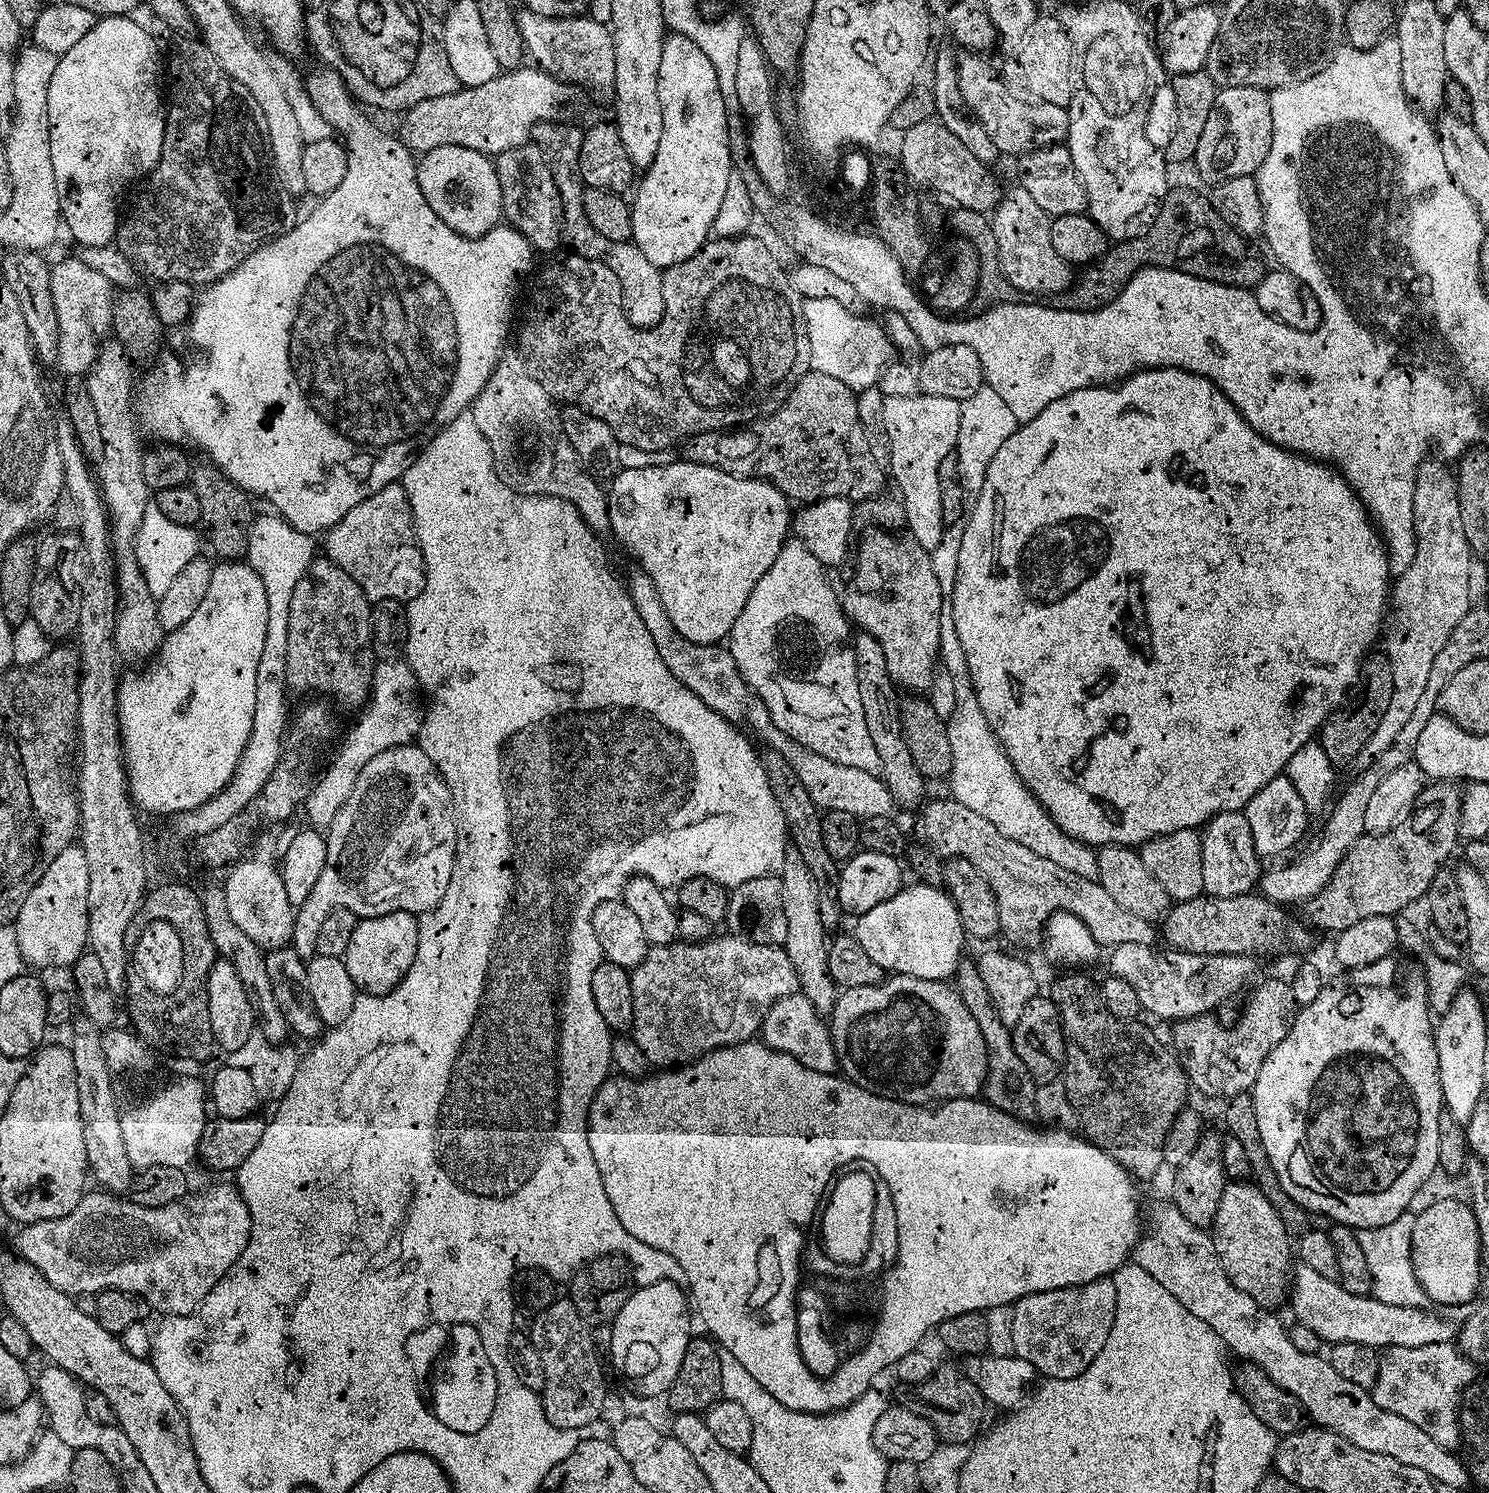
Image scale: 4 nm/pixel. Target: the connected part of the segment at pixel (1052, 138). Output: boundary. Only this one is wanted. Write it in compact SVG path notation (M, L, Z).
M964 54L959 57L958 88L969 113L990 134L990 145L1013 158L1036 149L1063 145L1068 138L1070 118L1067 108L1036 102L1027 104L1019 100L1002 81L996 72L984 61L980 54Z

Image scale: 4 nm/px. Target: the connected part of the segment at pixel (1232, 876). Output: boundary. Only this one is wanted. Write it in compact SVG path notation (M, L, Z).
M1243 811L1223 812L1203 825L1200 832L1202 850L1202 886L1209 896L1234 898L1251 893L1262 875L1262 858L1256 853L1254 838Z

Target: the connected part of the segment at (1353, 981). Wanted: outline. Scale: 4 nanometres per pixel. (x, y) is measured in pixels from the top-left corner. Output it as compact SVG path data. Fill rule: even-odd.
M1393 954L1386 956L1372 965L1362 966L1361 968L1354 968L1345 971L1337 978L1333 984L1325 983L1318 994L1318 998L1309 1005L1301 1007L1296 1013L1296 1018L1293 1020L1290 1030L1286 1034L1286 1038L1282 1038L1282 1042L1278 1042L1278 1046L1274 1046L1274 1050L1270 1054L1270 1058L1266 1058L1266 1062L1262 1062L1262 1070L1256 1079L1256 1085L1251 1090L1252 1105L1258 1114L1258 1134L1262 1138L1262 1146L1266 1146L1266 1154L1270 1158L1270 1162L1274 1166L1274 1174L1278 1174L1278 1182L1282 1186L1282 1190L1286 1190L1286 1194L1290 1194L1290 1198L1295 1204L1299 1205L1301 1209L1307 1210L1309 1208L1312 1212L1317 1212L1320 1216L1329 1216L1330 1221L1337 1225L1344 1225L1348 1228L1359 1230L1362 1228L1374 1228L1386 1226L1390 1222L1394 1222L1399 1216L1405 1215L1409 1211L1408 1207L1412 1204L1412 1199L1420 1192L1420 1187L1427 1182L1432 1176L1432 1171L1436 1172L1438 1168L1438 1120L1439 1114L1442 1111L1444 1103L1444 1095L1440 1089L1440 1075L1438 1074L1438 1054L1436 1053L1436 1037L1434 1035L1434 1020L1430 1015L1428 1007L1428 992L1426 978L1424 977L1423 966L1420 960L1416 958L1405 958L1402 961L1398 958L1399 955Z

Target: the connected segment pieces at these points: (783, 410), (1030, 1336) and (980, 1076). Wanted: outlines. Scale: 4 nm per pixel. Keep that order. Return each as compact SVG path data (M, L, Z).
M809 370L793 386L792 392L784 399L784 405L777 412L735 430L689 436L682 444L683 459L695 464L714 466L726 474L734 474L747 480L768 480L781 488L789 501L800 500L801 505L813 504L826 498L867 502L885 491L886 468L876 461L876 452L868 441L869 429L865 428L862 418L858 418L856 397L857 393L846 386L846 382L838 382L838 378L830 378L830 374Z
M1105 1278L1082 1286L1030 1294L1011 1305L1011 1310L1014 1314L1014 1354L1030 1362L1030 1366L1034 1366L1041 1377L1049 1380L1074 1378L1081 1376L1093 1364L1102 1346L1106 1346L1106 1338L1110 1338L1116 1313L1114 1282L1111 1278Z
M892 974L874 986L843 989L830 1013L839 1071L859 1088L907 1104L932 1106L945 1100L979 1097L988 1072L986 1042L956 988L948 986L939 980Z

